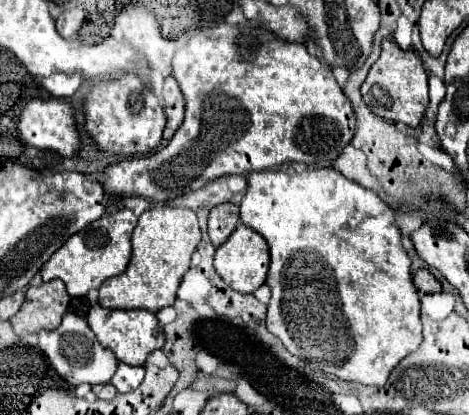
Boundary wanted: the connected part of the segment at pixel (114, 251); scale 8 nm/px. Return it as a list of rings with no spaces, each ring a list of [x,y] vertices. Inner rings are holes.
[[[119,208],[111,214],[101,216],[83,228],[75,238],[69,238],[41,268],[43,282],[59,278],[65,282],[69,296],[87,296],[89,290],[99,288],[103,280],[125,272],[131,258],[131,234],[135,230],[137,216],[129,208]]]

